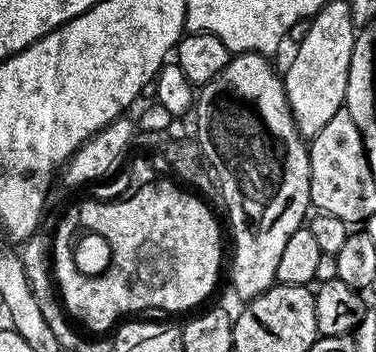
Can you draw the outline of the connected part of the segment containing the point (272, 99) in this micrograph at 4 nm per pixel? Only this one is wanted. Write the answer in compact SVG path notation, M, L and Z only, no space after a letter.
M247 52L244 54L235 54L226 67L216 75L213 80L207 82L196 94L196 114L198 110L198 134L196 141L202 145L202 151L206 154L206 160L210 164L213 177L222 185L222 198L226 201L226 206L230 209L230 226L234 229L234 267L230 270L230 282L234 285L236 293L242 297L242 300L249 300L269 290L276 282L276 264L280 264L280 256L284 253L284 244L288 244L288 236L292 232L303 229L307 221L308 213L306 209L311 209L309 194L310 178L310 151L308 149L307 139L296 128L296 120L290 111L290 104L286 99L286 88L283 79L265 62L263 55L258 52Z

